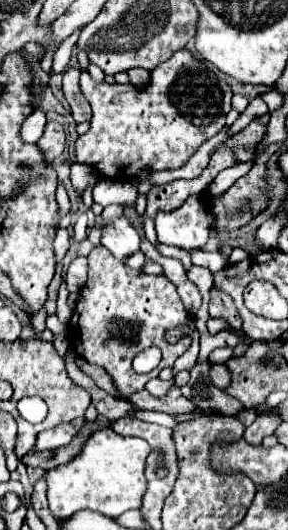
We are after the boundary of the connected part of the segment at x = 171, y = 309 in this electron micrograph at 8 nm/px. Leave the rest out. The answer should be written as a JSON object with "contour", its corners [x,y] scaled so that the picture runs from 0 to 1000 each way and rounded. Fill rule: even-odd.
{"contour":[[[340,462],[306,481],[306,530],[236,609],[236,640],[264,670],[306,685],[361,692],[396,715],[417,753],[444,753],[444,745],[500,734],[514,715],[549,711],[569,692],[597,692],[604,681],[660,655],[660,636],[639,636],[604,651],[569,640],[569,625],[639,613],[646,602],[653,591],[604,534],[590,534],[576,519],[507,519],[465,511]],[[514,655],[549,655],[563,662],[563,681],[514,708],[479,708],[458,696],[458,677]]]}

